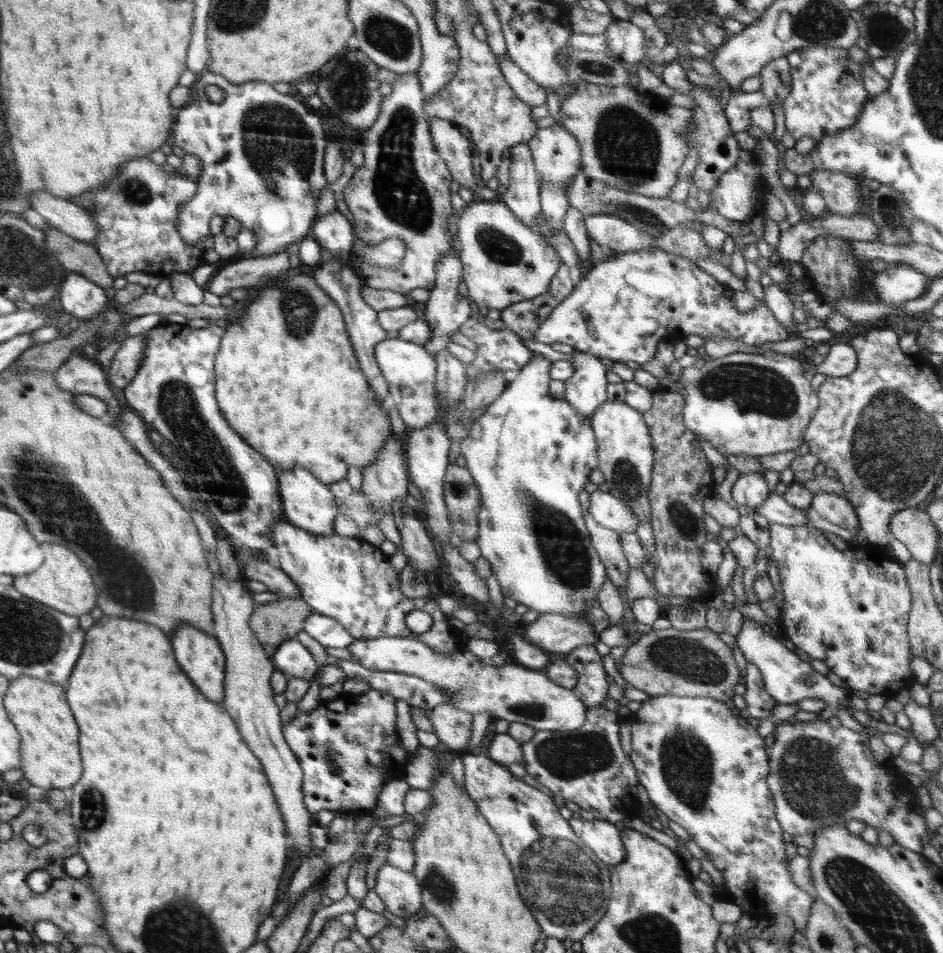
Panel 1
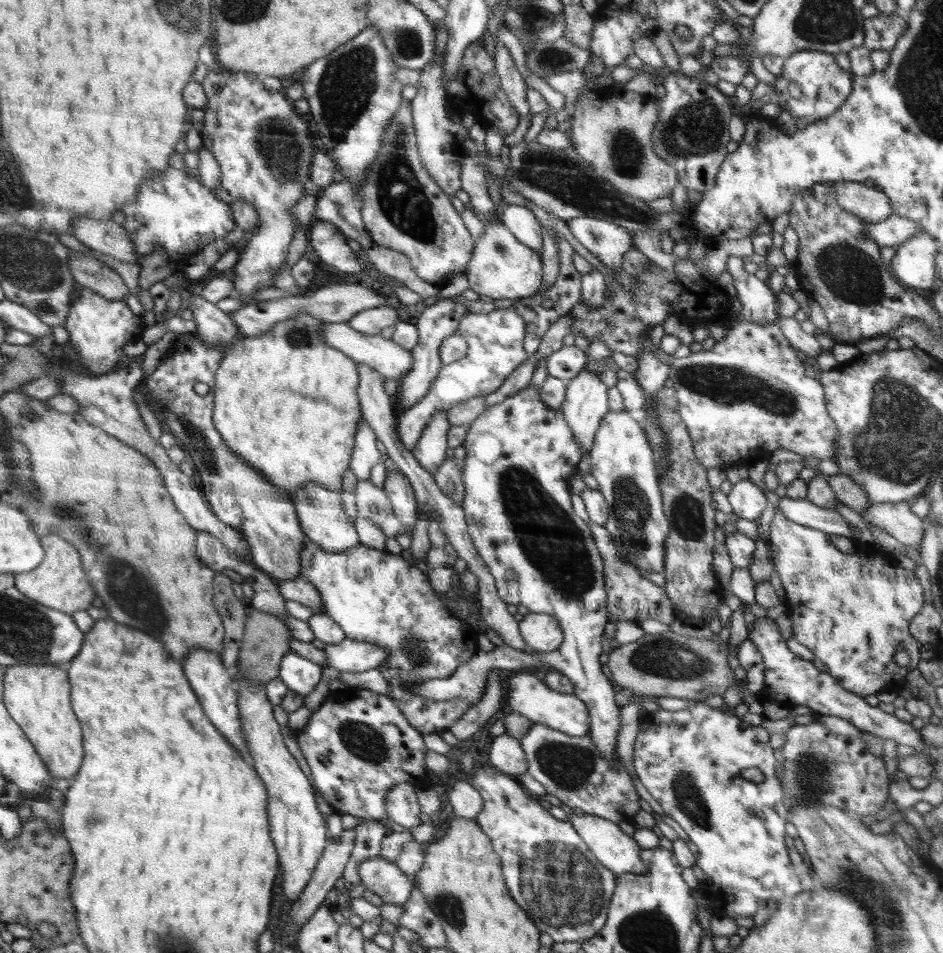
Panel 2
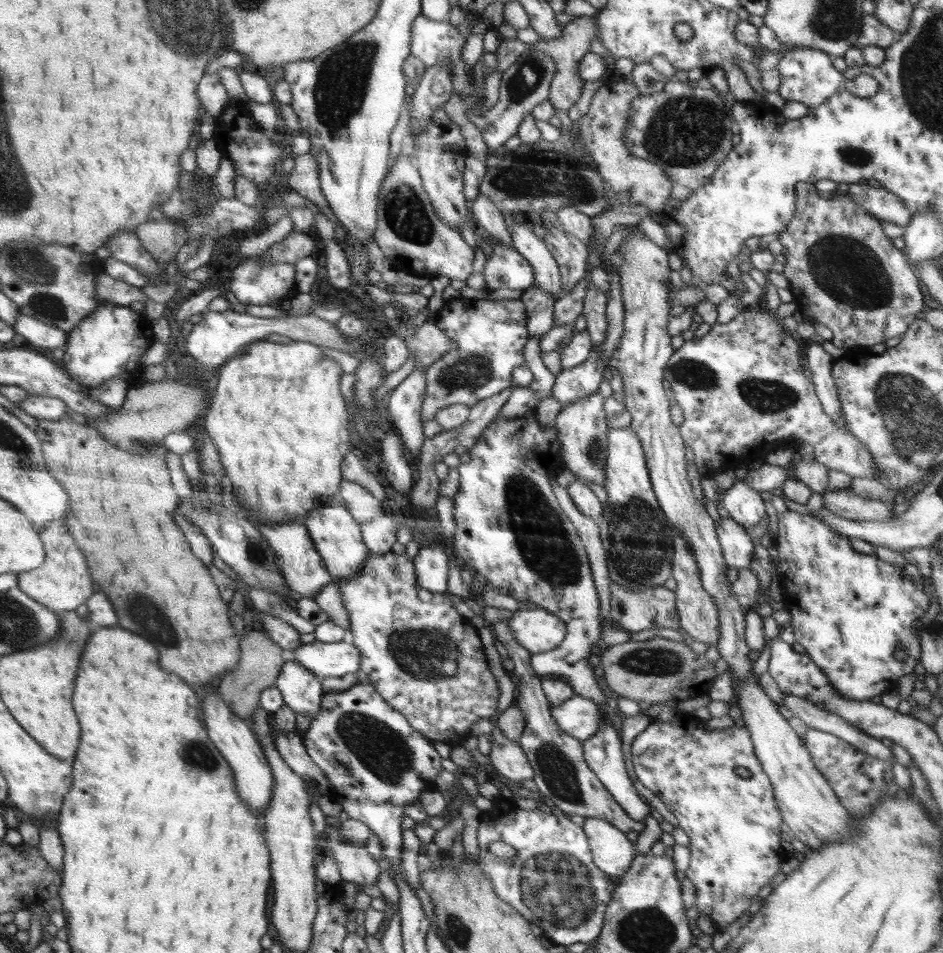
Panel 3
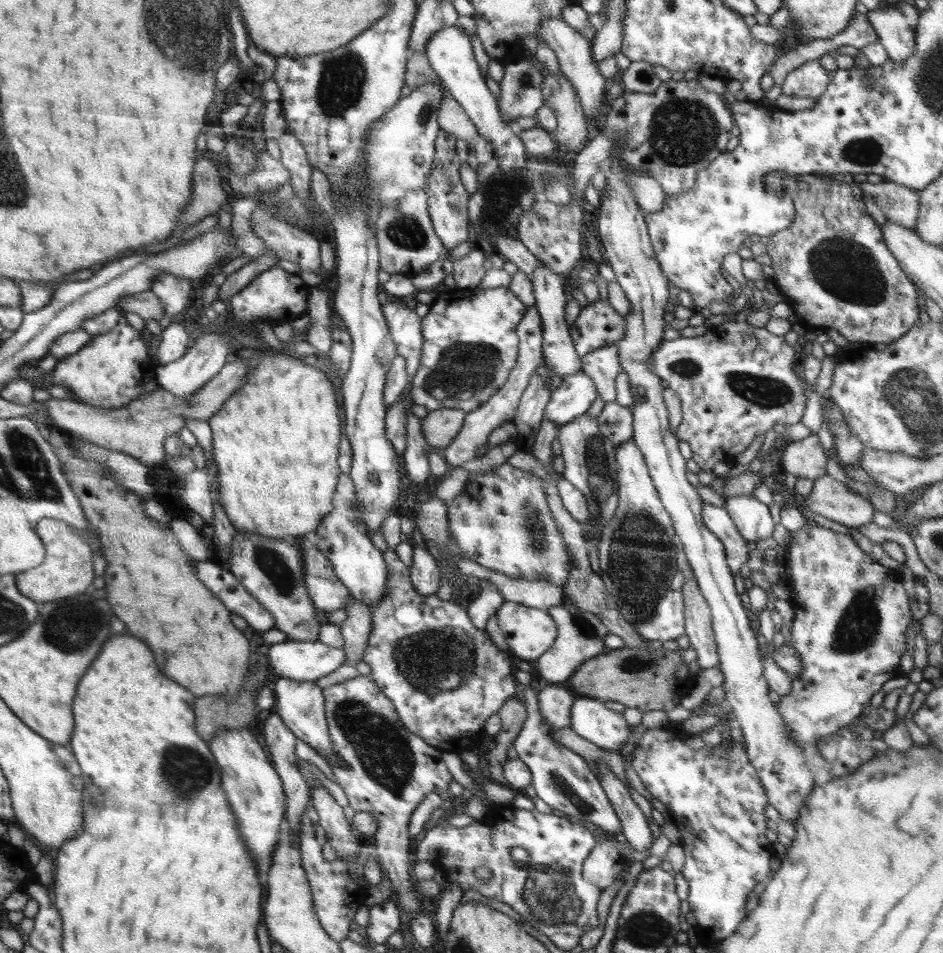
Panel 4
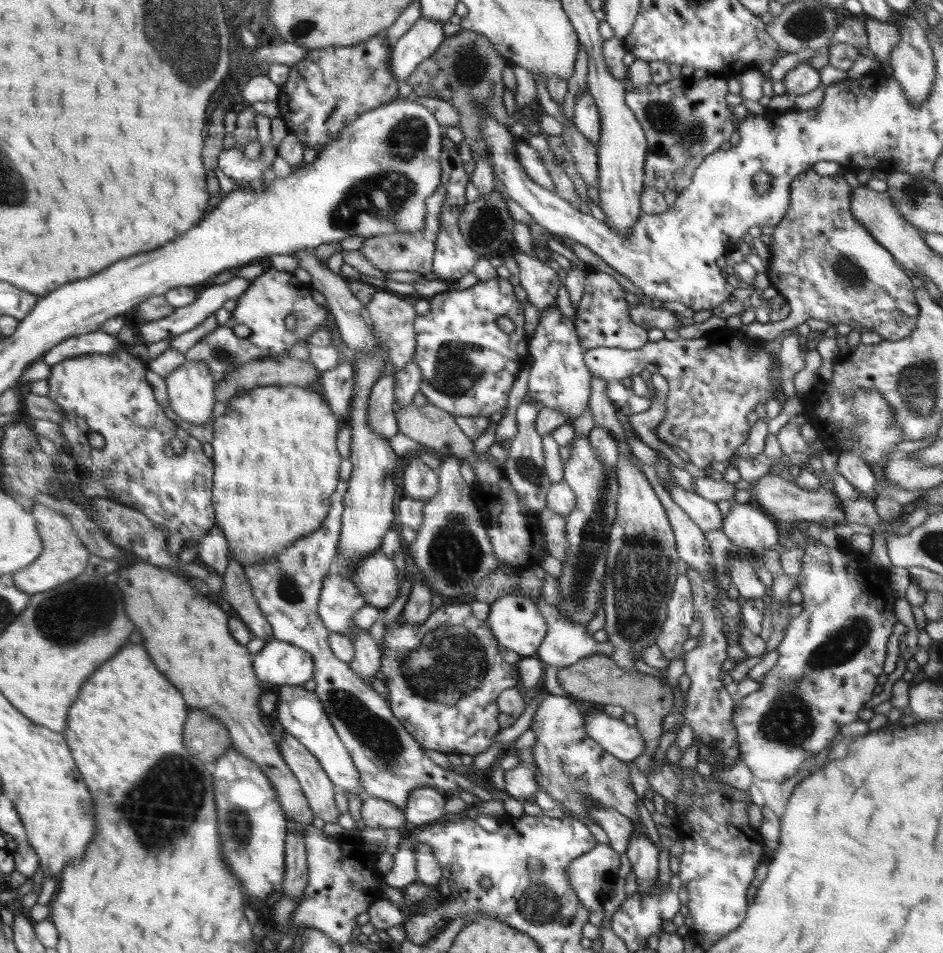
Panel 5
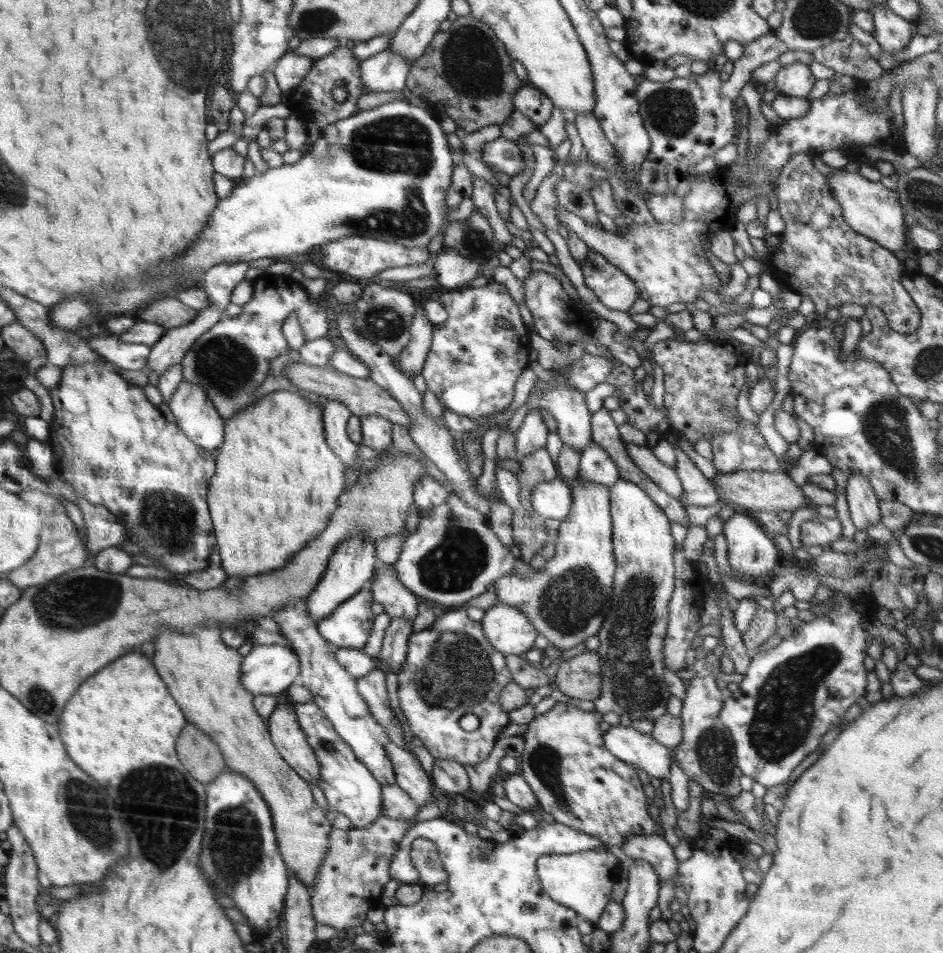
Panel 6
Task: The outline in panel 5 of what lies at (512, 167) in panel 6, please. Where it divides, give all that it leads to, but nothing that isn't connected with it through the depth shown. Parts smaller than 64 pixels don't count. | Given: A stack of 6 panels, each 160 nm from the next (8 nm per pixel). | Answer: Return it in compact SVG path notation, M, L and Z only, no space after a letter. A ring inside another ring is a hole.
M521 137L515 142L515 151L519 158L519 163L524 167L524 172L544 190L556 193L556 187L552 183L552 177L544 166L543 160L537 150L534 150L525 138Z

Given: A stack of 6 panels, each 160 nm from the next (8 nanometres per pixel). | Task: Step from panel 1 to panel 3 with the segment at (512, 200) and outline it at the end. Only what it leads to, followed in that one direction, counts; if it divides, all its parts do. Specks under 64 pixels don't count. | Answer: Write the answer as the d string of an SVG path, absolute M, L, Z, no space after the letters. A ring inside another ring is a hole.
M516 215L511 236L515 249L532 265L533 286L558 299L561 296L561 274L549 248L523 223L519 215Z

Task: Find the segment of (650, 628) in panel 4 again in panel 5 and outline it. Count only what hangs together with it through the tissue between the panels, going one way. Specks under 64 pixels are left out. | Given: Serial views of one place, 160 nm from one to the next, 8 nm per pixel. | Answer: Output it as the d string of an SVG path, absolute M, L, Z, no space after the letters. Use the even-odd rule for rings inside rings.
M679 574L667 604L666 620L662 623L662 630L656 638L656 644L664 658L676 660L686 653L682 646L690 637L688 628L694 620L694 611L689 578L686 574Z

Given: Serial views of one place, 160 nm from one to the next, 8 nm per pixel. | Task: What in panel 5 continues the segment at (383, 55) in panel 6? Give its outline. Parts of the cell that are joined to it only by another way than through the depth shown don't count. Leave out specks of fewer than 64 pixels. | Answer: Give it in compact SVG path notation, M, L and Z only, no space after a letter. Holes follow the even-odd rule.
M421 16L415 25L392 45L389 64L396 80L404 83L422 61L440 48L446 38L442 30L445 23Z

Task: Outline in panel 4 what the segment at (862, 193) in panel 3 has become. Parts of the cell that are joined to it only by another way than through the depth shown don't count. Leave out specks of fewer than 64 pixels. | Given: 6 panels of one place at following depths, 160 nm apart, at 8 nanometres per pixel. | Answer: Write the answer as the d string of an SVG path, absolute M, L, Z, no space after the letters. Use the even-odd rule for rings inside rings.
M880 182L859 184L863 194L870 194L874 202L883 210L885 217L898 224L912 229L916 226L919 208L919 192L900 186L896 182Z

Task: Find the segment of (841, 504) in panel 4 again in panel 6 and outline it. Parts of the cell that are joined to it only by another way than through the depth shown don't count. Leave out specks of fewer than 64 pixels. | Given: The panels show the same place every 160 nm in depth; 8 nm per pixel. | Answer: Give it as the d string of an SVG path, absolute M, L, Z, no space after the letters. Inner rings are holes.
M748 471L732 472L732 474L720 473L711 480L716 487L718 498L725 500L726 504L743 511L790 511L803 506L808 506L805 494L785 472Z

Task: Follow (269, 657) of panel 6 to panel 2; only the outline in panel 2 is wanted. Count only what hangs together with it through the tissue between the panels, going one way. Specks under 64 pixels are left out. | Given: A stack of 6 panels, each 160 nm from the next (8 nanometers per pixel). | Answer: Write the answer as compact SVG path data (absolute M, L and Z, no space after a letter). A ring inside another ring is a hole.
M348 637L338 644L327 645L323 651L328 658L328 667L340 672L364 672L380 668L387 664L389 657L387 648Z

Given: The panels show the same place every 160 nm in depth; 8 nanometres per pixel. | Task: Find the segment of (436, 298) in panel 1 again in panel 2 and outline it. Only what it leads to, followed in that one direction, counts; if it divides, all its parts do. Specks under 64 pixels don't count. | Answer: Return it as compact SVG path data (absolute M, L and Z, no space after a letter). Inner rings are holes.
M438 299L432 306L423 307L418 322L415 324L418 334L417 343L410 350L413 363L403 380L402 386L399 386L398 401L394 403L398 410L402 410L404 413L430 392L432 382L444 365L439 355L441 344L444 339L447 339L457 330L460 320L467 312L466 305L459 303L456 299Z

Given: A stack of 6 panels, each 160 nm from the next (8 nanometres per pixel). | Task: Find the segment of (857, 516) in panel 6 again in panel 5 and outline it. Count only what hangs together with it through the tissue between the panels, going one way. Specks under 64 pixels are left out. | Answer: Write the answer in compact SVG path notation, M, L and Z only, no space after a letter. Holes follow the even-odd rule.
M840 452L836 472L855 486L862 496L873 496L876 476L862 457L858 457L855 453Z

